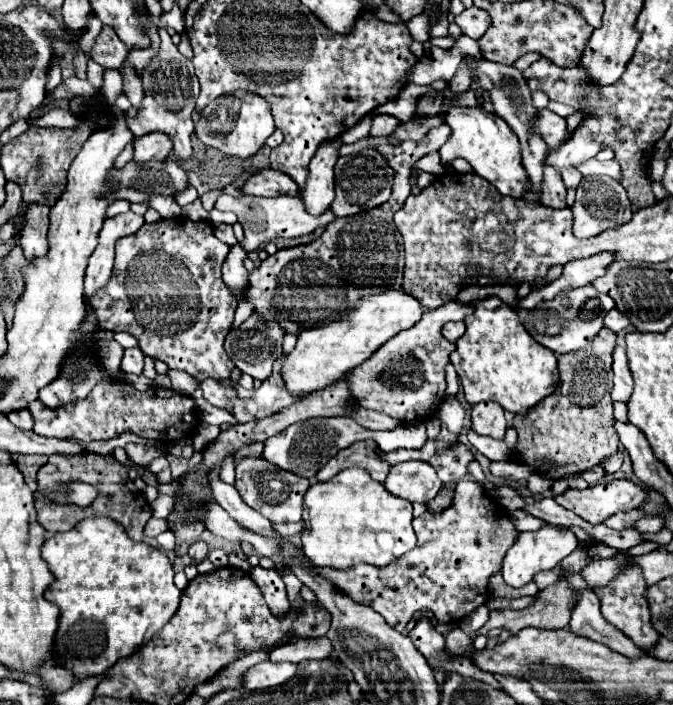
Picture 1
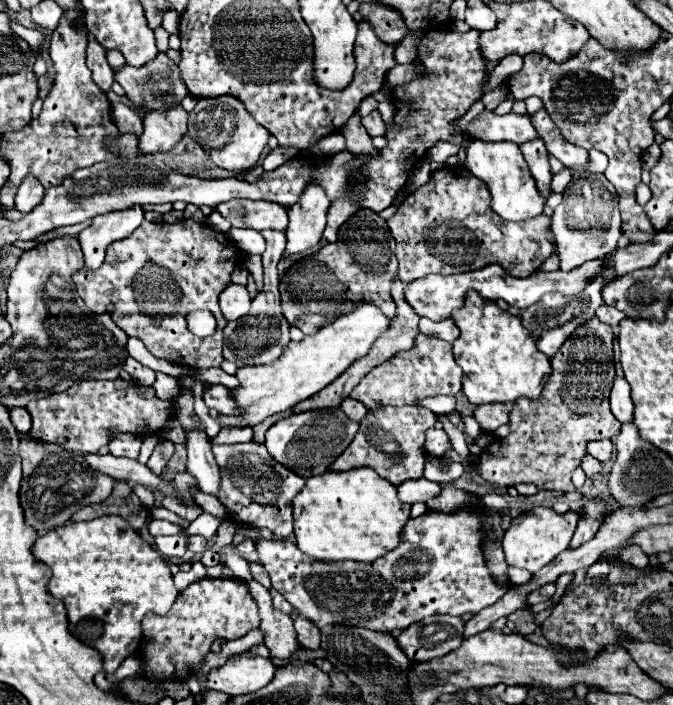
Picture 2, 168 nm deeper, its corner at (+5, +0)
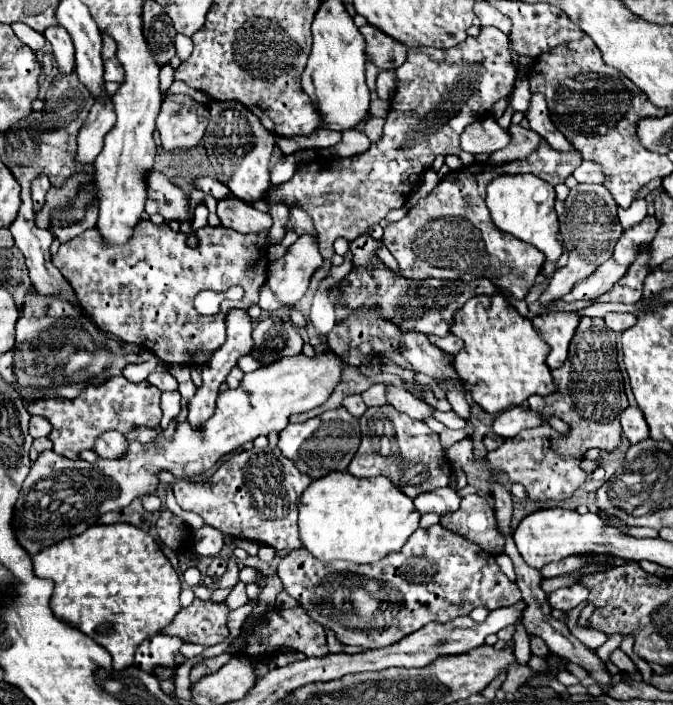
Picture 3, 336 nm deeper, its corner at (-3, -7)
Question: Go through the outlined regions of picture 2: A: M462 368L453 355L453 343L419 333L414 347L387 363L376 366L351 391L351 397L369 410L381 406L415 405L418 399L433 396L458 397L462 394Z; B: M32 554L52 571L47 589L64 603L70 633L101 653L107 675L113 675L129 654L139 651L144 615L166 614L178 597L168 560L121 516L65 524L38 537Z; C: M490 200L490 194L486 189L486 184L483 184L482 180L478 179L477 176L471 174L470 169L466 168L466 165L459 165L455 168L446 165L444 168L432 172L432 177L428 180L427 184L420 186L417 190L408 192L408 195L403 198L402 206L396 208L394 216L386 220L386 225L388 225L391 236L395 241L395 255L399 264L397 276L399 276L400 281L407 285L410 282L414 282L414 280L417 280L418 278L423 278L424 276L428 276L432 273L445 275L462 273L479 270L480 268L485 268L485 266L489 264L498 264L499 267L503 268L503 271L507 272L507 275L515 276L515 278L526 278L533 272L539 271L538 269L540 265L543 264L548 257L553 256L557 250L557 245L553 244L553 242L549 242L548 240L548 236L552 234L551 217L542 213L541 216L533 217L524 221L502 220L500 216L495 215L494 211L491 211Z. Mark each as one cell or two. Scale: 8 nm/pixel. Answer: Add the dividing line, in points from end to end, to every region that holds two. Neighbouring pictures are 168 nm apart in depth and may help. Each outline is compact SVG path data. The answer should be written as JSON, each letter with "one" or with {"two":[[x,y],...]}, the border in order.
{"A":"one","B":"one","C":"one"}

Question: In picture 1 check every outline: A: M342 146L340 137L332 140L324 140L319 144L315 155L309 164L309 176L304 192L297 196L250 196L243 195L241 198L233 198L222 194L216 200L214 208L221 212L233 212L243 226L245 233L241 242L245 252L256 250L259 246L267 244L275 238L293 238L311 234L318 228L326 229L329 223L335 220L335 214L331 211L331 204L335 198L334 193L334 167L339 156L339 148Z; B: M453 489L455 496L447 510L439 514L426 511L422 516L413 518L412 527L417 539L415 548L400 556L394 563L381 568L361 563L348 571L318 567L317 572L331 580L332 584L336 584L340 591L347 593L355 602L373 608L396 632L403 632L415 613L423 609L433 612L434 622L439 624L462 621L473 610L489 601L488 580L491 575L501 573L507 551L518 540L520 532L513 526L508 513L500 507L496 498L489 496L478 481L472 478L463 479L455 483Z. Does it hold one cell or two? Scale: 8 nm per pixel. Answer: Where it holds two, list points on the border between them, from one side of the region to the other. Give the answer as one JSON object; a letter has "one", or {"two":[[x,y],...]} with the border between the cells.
{"A":{"two":[[298,194],[302,197],[305,207],[310,213],[316,215],[326,207],[329,207]]},"B":"one"}

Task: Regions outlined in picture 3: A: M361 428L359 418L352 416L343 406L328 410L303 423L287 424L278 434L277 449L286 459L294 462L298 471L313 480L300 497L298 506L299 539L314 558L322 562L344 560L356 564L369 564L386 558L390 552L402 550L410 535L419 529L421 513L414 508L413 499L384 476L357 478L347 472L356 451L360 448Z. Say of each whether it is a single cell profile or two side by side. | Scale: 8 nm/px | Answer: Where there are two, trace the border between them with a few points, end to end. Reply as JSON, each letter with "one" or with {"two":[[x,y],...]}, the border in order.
{"A":{"two":[[346,471],[332,470],[324,476],[313,480]]}}

